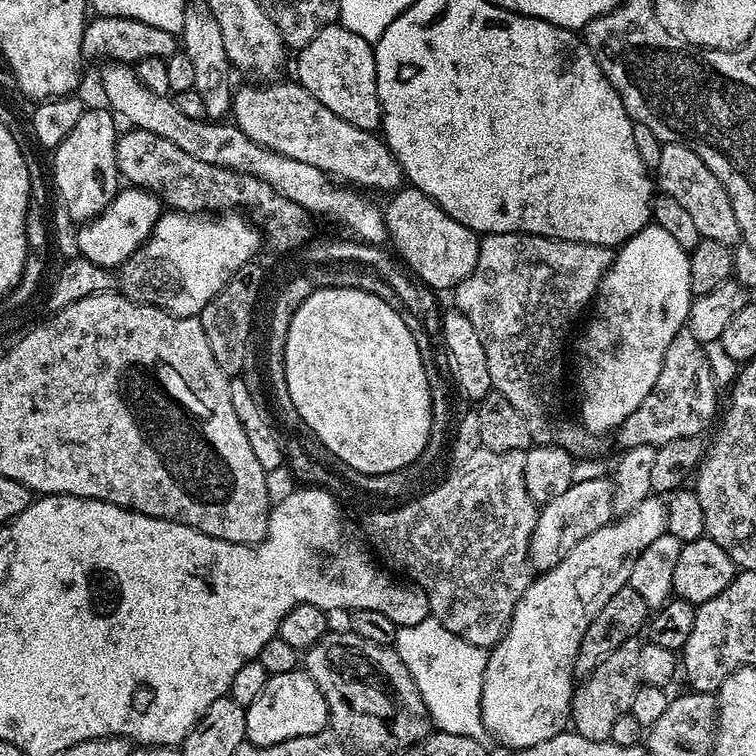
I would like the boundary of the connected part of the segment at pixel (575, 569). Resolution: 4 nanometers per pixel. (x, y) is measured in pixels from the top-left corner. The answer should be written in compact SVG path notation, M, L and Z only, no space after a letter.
M650 494L633 512L613 519L611 524L594 530L574 550L548 572L541 572L528 585L518 606L514 606L512 617L504 637L492 645L482 682L482 722L489 737L509 750L538 746L546 738L554 738L570 724L572 693L574 691L574 662L586 634L586 626L594 622L598 610L610 602L618 590L628 587L630 570L638 562L638 554L654 542L654 538L665 535L668 530L668 506L659 495Z

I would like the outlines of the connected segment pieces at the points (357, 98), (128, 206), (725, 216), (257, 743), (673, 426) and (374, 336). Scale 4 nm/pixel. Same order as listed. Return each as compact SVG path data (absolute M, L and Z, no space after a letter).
M337 22L327 24L302 49L299 49L296 60L295 79L326 110L334 110L338 118L350 122L367 132L376 132L382 124L380 99L376 89L376 53L373 45L368 44L358 34Z
M128 186L117 191L116 196L99 216L87 221L76 236L80 247L79 255L96 263L99 267L116 270L144 245L151 237L152 227L162 215L162 201L159 196L145 192L142 188Z
M664 144L662 159L654 169L654 180L663 195L674 198L694 218L701 237L705 240L722 242L732 246L740 239L738 218L734 216L734 206L718 178L685 144Z
M303 670L274 674L269 676L262 694L254 698L254 702L246 708L246 740L256 748L274 746L278 742L286 742L290 738L302 738L310 734L318 734L329 727L328 708L324 689L315 685L314 678L310 678Z
M681 330L666 350L656 388L644 399L642 406L638 406L638 410L634 410L634 414L630 414L630 418L620 424L618 435L621 449L627 450L647 444L659 446L674 442L674 438L690 438L704 434L711 426L712 419L714 424L718 416L716 392L718 385L712 377L712 367L705 345L701 344L692 332Z
M317 287L298 306L294 318L288 327L286 334L286 346L284 347L284 369L286 370L287 399L292 399L298 415L304 419L304 424L324 443L328 452L333 452L339 463L353 467L364 475L384 475L390 471L396 471L400 467L410 466L422 454L427 442L434 435L432 428L432 396L430 386L426 382L426 370L422 366L422 358L418 354L418 346L406 330L406 322L402 322L399 312L395 312L382 298L374 294L364 292L360 288L326 288Z

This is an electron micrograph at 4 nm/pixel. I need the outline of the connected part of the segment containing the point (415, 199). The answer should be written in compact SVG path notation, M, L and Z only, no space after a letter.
M404 186L391 193L389 200L392 201L386 206L383 205L382 211L384 213L384 225L388 231L388 240L396 247L397 254L395 255L407 265L413 276L420 283L427 285L429 289L455 289L456 285L461 284L474 270L480 253L481 237L466 226L462 226L462 222L450 218L450 214L443 212L429 196L422 194L422 190Z

